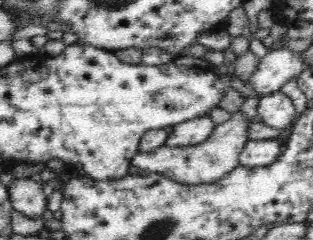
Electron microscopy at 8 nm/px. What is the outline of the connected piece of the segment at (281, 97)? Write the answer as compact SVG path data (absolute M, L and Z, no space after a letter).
M279 90L259 98L257 114L256 120L263 125L281 131L295 122L297 110L293 101Z

